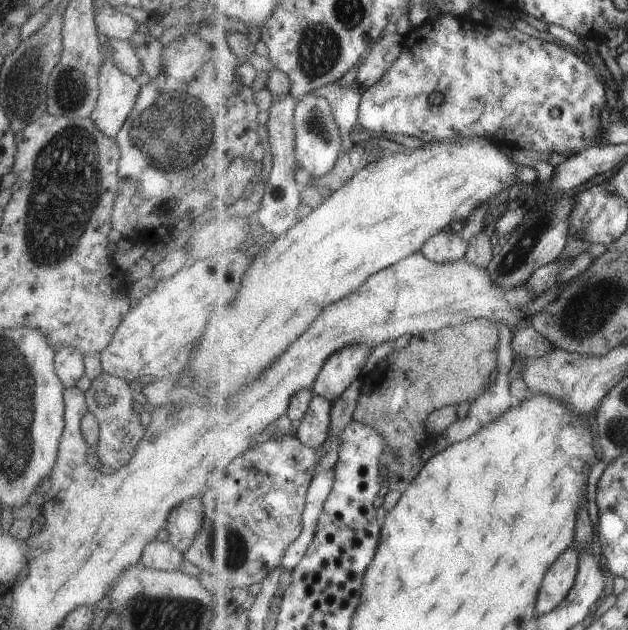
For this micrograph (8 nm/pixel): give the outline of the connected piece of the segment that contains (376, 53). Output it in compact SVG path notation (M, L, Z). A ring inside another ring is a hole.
M385 33L359 64L357 76L352 84L353 88L357 88L363 94L371 86L379 83L379 80L391 70L391 66L401 58L404 50L402 40L401 34Z

